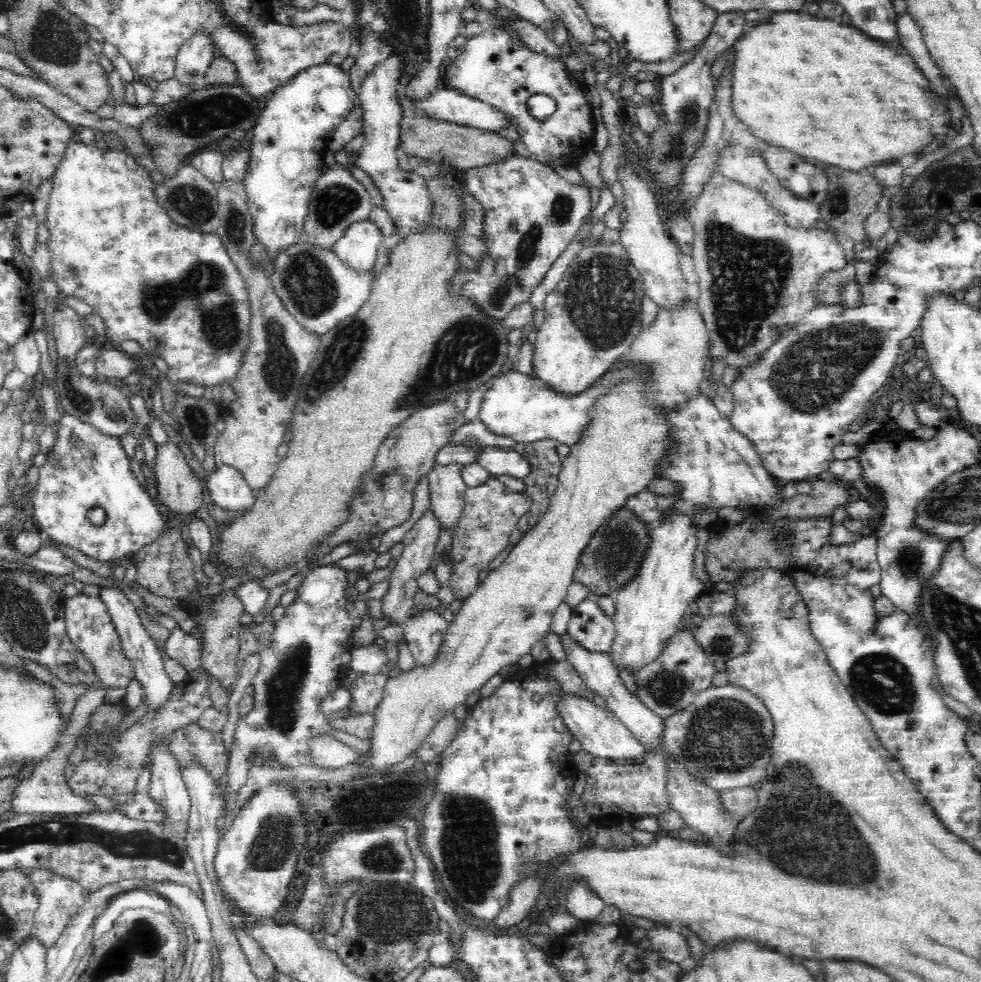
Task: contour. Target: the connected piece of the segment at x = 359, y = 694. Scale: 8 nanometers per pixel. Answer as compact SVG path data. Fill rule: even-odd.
M384 673L374 678L366 675L355 676L356 682L351 690L352 708L357 708L361 714L374 712L377 709L377 703L384 697L386 680L390 675Z

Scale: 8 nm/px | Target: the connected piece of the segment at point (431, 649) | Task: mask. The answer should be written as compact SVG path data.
M432 610L416 614L405 627L405 642L416 667L429 669L436 662L449 624Z

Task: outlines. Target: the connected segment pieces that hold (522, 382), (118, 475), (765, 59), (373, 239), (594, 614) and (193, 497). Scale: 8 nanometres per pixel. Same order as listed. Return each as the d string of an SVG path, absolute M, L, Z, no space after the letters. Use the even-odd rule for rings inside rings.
M510 371L489 382L489 388L480 402L477 419L490 435L510 438L518 445L530 444L548 436L557 438L560 443L574 444L576 436L580 436L580 430L586 424L588 408L610 382L611 376L605 374L597 385L585 393L564 396L546 389L537 379L529 380L522 374Z
M65 410L60 411L60 419L58 422L54 422L54 424L50 424L50 428L54 428L54 444L52 444L52 448L50 448L50 451L47 453L47 458L44 464L39 468L39 476L38 480L36 480L36 484L28 484L25 480L21 479L18 480L15 491L15 494L22 499L24 506L32 508L36 525L45 530L52 540L71 546L72 548L76 548L76 550L84 552L86 556L96 558L96 560L101 560L106 563L116 560L116 558L120 558L121 556L129 553L134 554L135 552L138 552L140 548L144 548L144 546L150 544L150 542L154 542L154 540L156 540L156 538L158 538L160 533L164 530L166 520L164 520L164 516L162 516L160 508L156 506L152 497L148 495L148 492L144 491L144 487L138 483L136 477L132 473L132 468L130 467L130 457L126 455L120 438L112 436L111 434L104 434L102 430L98 430L91 422L86 422L84 419L78 418L75 414L70 414ZM96 506L102 507L107 513L106 522L99 527L95 527L91 524L87 516L89 510Z
M800 10L775 11L770 18L760 19L758 22L756 26L750 26L748 32L730 46L730 54L724 55L724 58L727 59L723 72L728 77L728 89L730 89L728 105L732 109L732 115L736 117L737 121L740 120L746 124L746 128L758 140L776 148L786 149L805 159L814 158L818 162L832 164L832 166L858 170L864 166L873 167L876 162L886 160L886 158L902 158L906 154L914 154L914 152L922 150L932 140L934 134L938 136L944 130L949 131L950 126L946 120L948 110L945 110L940 105L940 101L932 95L932 91L928 89L928 83L924 80L924 75L918 71L906 49L894 47L894 45L884 45L884 43L869 39L850 25L838 24L831 19L810 13L805 14Z
M366 219L352 222L332 246L332 250L352 269L364 271L375 266L377 249L382 241L378 228Z
M588 597L571 610L567 634L588 653L610 654L615 632L613 617L604 613L595 597Z
M168 440L164 444L156 444L155 478L157 478L157 498L164 503L164 506L178 515L192 515L201 504L208 500L208 493L202 488L202 484L190 469L188 462L184 459L184 452L180 449L178 442Z

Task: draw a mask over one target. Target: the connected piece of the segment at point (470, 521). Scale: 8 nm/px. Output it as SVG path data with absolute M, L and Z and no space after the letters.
M491 478L474 488L467 486L464 499L460 517L450 526L450 548L434 556L442 558L442 562L450 566L450 591L454 593L454 598L458 598L462 603L476 592L480 584L480 572L488 567L488 562L494 560L502 550L506 551L506 546L510 546L512 530L517 528L520 518L532 510L533 503L525 492L517 493L510 490L498 478Z

